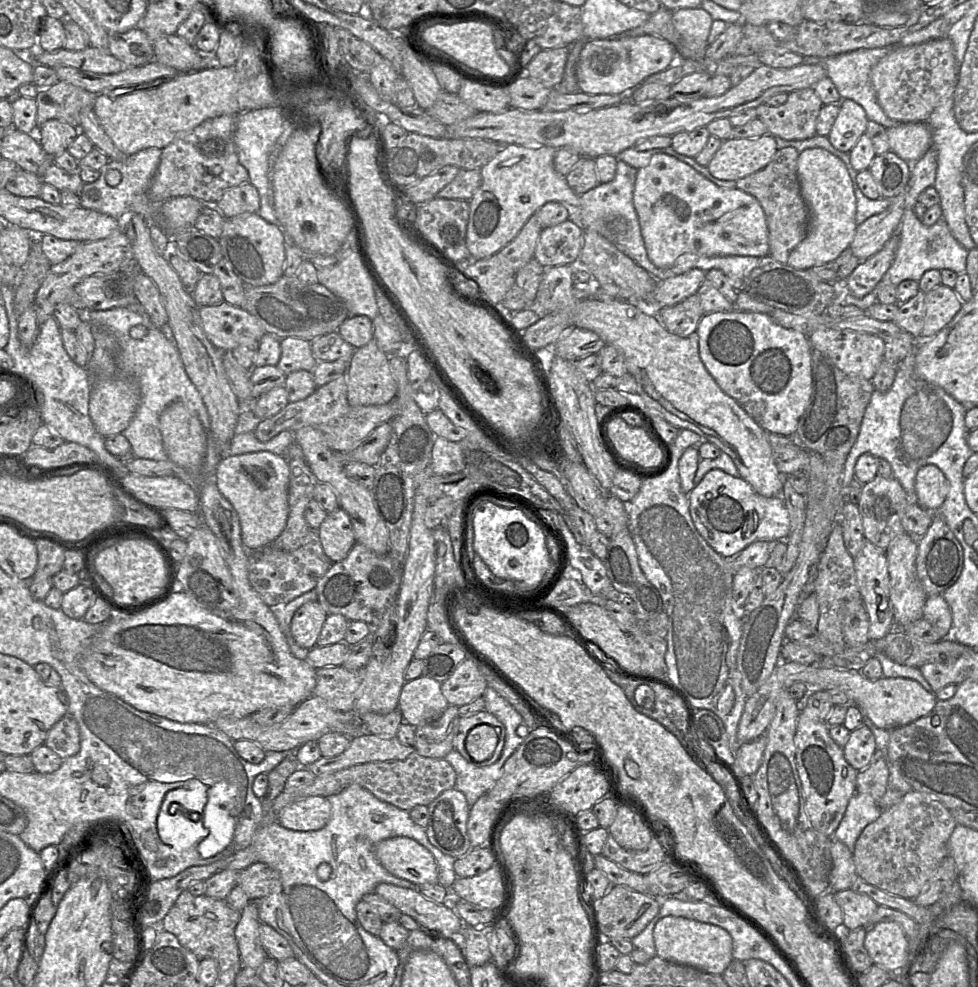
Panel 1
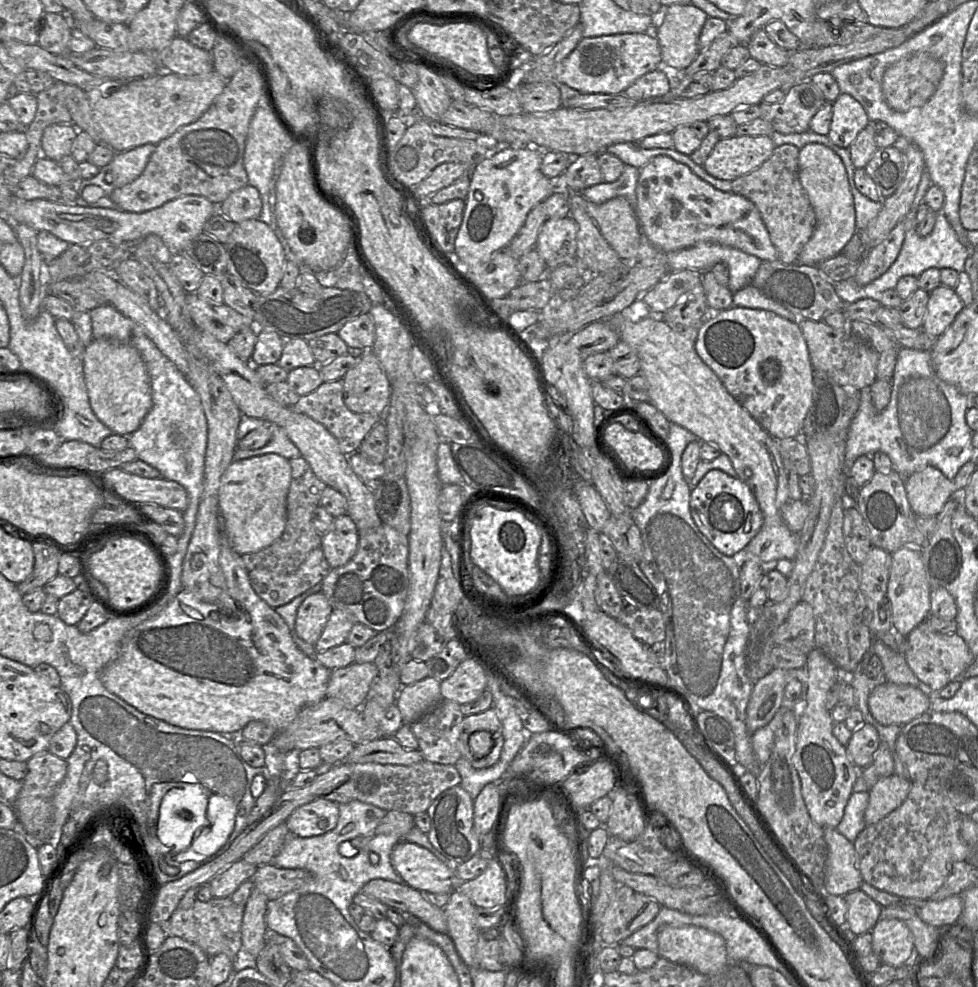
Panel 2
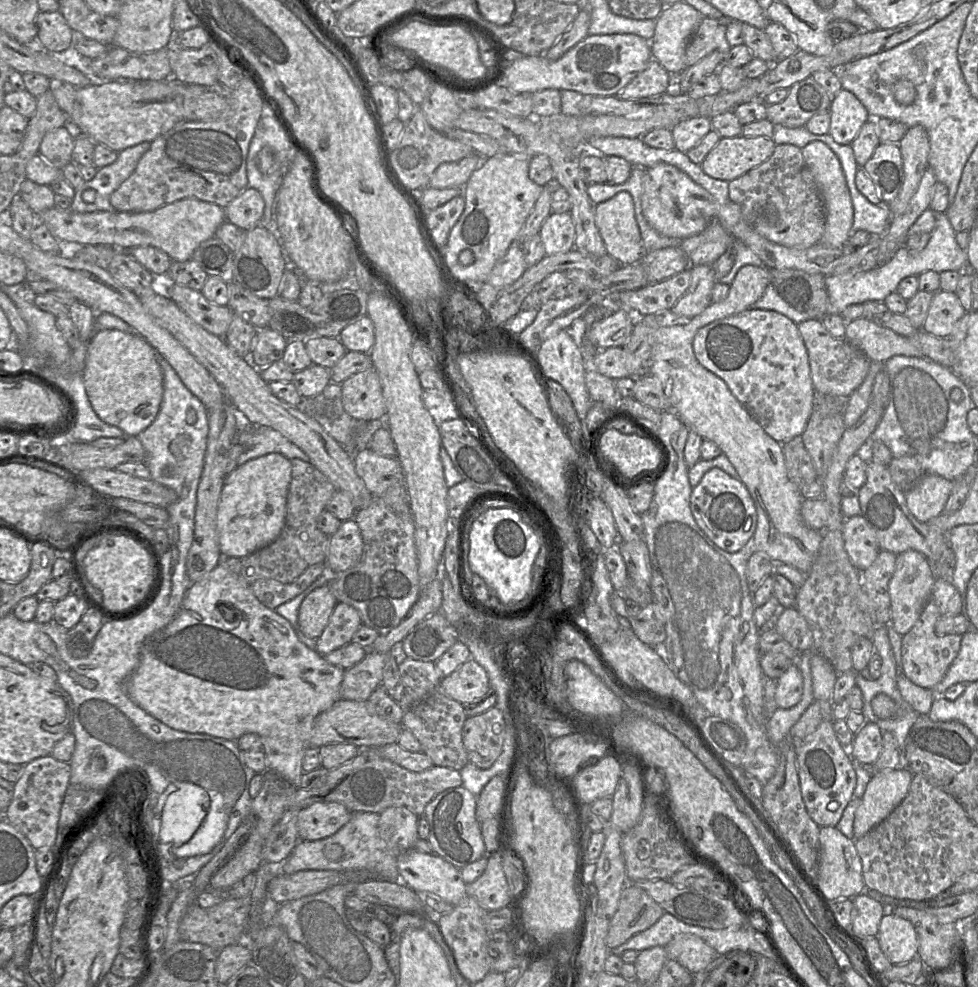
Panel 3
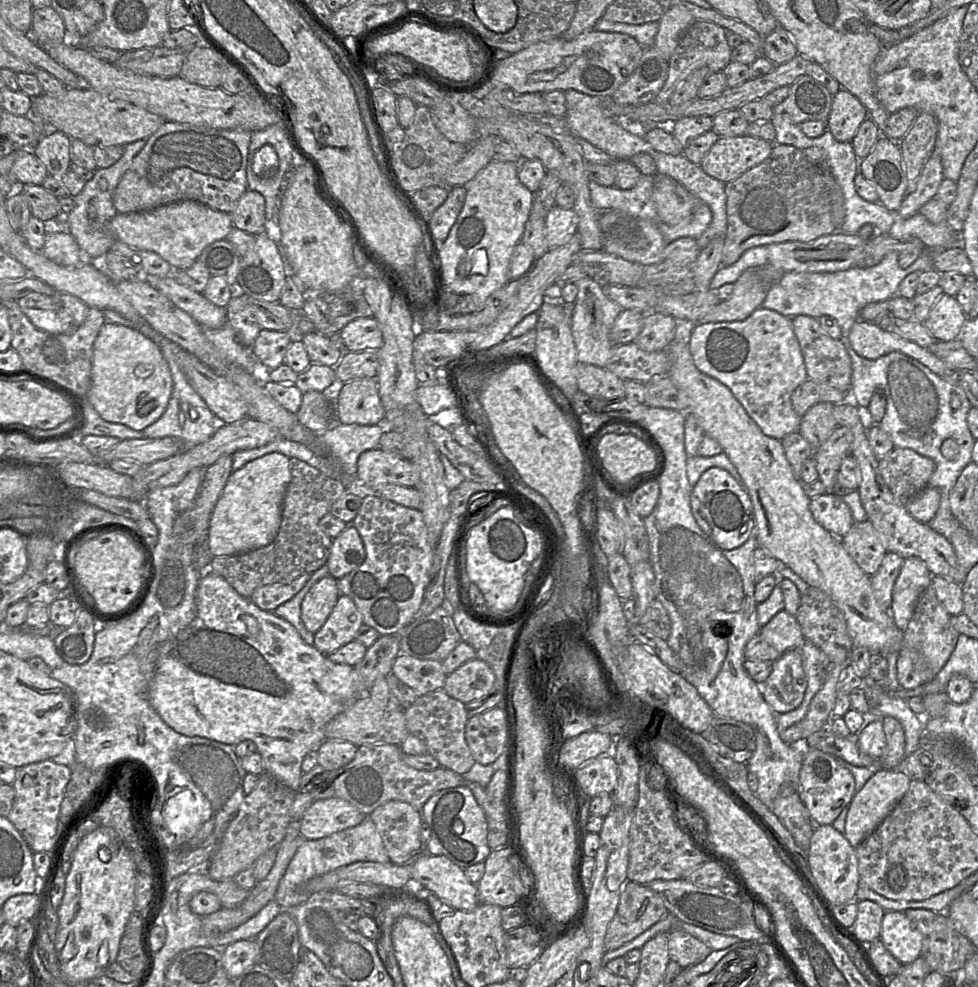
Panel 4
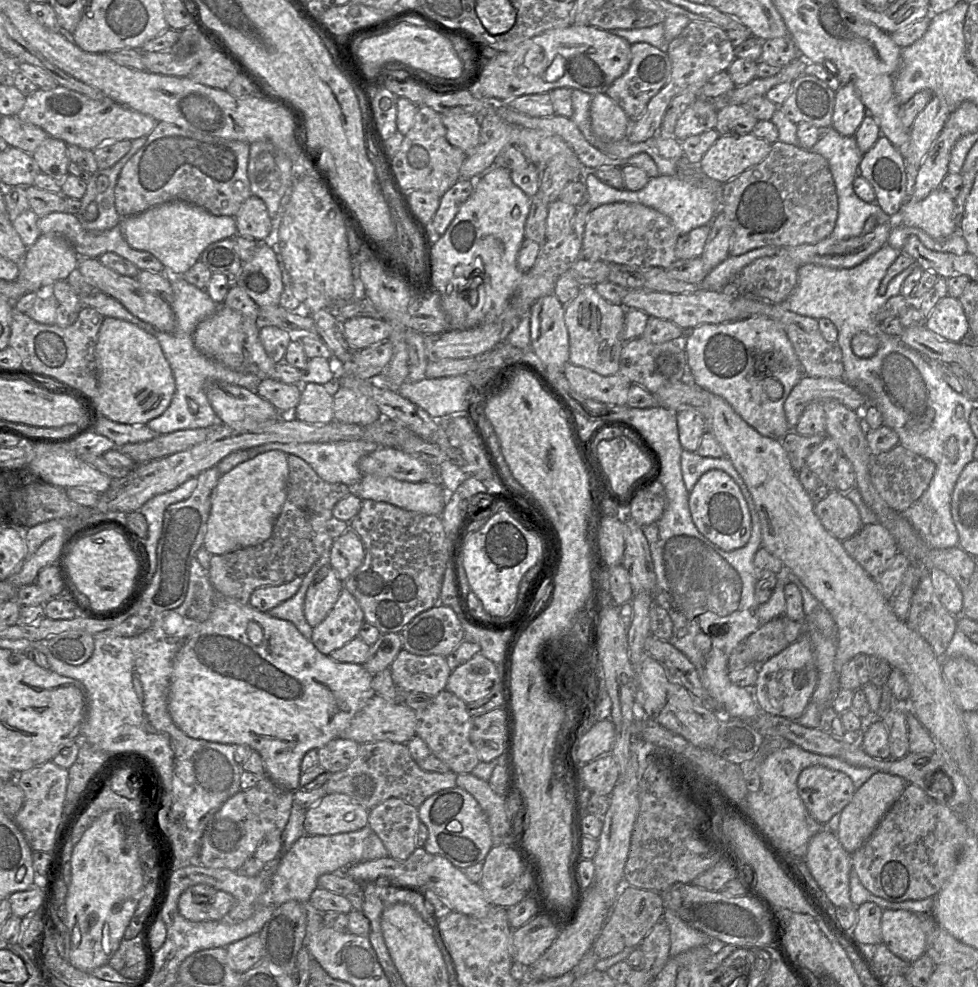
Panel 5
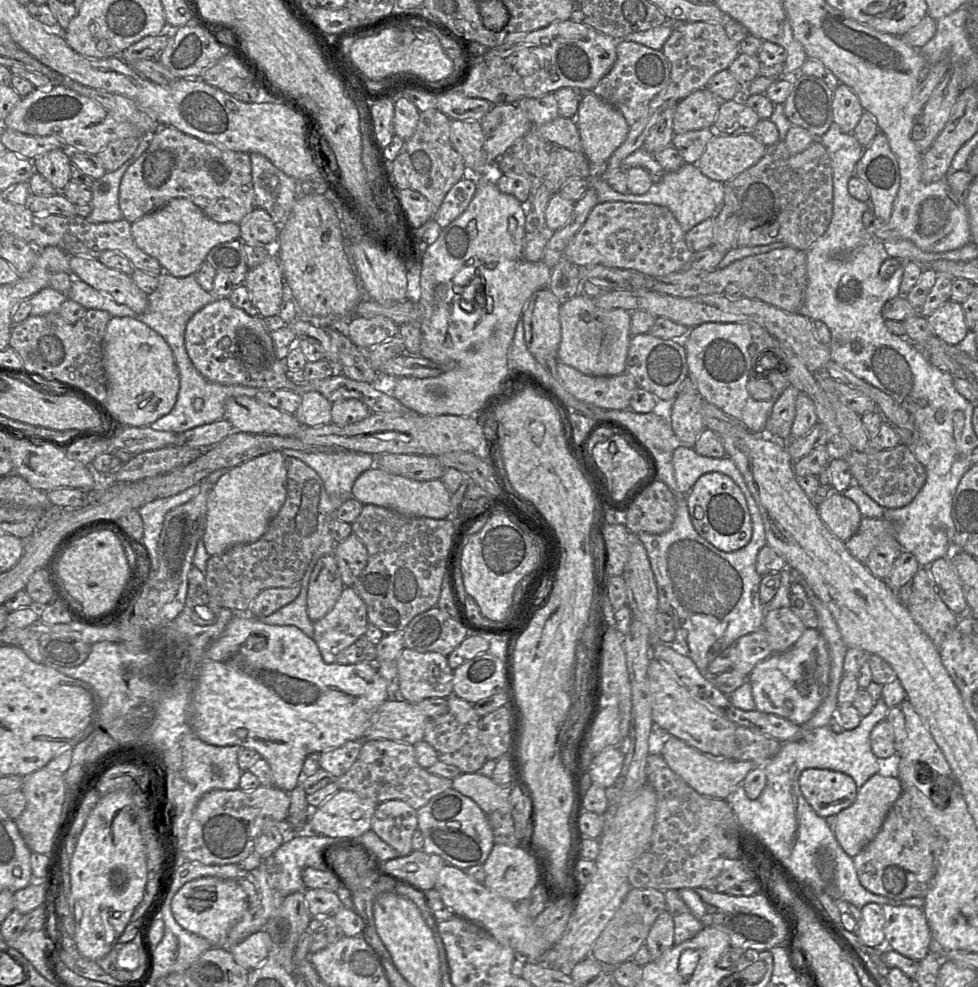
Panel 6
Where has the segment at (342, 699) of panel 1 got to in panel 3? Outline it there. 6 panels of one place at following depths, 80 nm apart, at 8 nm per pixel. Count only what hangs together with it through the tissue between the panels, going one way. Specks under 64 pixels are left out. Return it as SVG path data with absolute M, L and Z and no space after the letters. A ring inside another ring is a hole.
M367 651L362 661L344 671L340 698L367 701L372 692L381 686L383 669L387 661L388 653Z

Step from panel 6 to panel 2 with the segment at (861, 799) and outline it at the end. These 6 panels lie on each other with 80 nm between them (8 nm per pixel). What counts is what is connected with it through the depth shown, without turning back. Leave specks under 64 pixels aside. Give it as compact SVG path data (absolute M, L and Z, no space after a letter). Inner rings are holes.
M896 774L881 778L869 790L869 802L864 813L864 821L866 826L879 822L881 819L898 808L907 798L911 784L912 782L909 779L900 777Z

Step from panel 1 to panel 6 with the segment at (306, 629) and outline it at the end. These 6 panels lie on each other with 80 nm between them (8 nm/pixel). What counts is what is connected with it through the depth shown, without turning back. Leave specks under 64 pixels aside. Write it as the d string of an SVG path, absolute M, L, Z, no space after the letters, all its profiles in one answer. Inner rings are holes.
M334 554L321 557L308 583L307 614L315 622L323 618L336 604L345 585Z

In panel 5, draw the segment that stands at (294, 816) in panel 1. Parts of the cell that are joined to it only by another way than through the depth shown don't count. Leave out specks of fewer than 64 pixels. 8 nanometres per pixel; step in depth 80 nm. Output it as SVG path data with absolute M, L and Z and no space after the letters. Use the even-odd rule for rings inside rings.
M327 794L306 810L304 832L335 835L358 831L368 825L369 812L346 794Z

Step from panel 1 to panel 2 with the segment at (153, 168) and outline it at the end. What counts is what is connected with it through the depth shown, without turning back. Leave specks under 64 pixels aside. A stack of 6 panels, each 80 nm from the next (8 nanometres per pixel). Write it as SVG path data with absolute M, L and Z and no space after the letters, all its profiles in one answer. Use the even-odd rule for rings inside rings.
M145 144L125 152L116 153L109 164L100 168L97 176L91 179L81 179L76 183L77 200L75 204L86 208L120 210L111 201L111 193L115 189L133 182L142 174L155 148L156 144ZM108 172L112 172L115 175L115 180L112 183L105 181L105 176ZM88 186L101 187L104 192L103 197L93 203L87 202L83 198L83 192Z

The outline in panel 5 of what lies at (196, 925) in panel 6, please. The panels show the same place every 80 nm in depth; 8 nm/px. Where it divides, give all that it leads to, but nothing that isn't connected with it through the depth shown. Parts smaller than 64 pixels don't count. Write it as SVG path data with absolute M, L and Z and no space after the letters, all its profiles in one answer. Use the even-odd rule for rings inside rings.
M207 884L187 888L180 896L180 914L190 921L222 920L234 905L234 897Z

